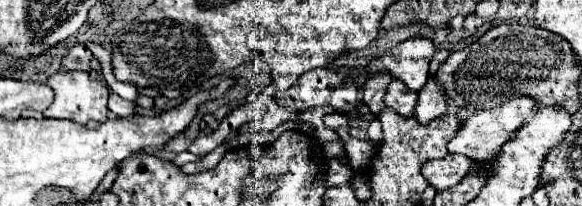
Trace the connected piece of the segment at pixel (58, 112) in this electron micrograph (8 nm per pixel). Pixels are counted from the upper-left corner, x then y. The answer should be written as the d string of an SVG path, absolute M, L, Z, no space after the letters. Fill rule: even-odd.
M69 71L49 76L49 84L55 90L55 102L43 112L43 116L67 118L79 124L107 120L109 88L105 86L103 76L91 80L88 72Z

